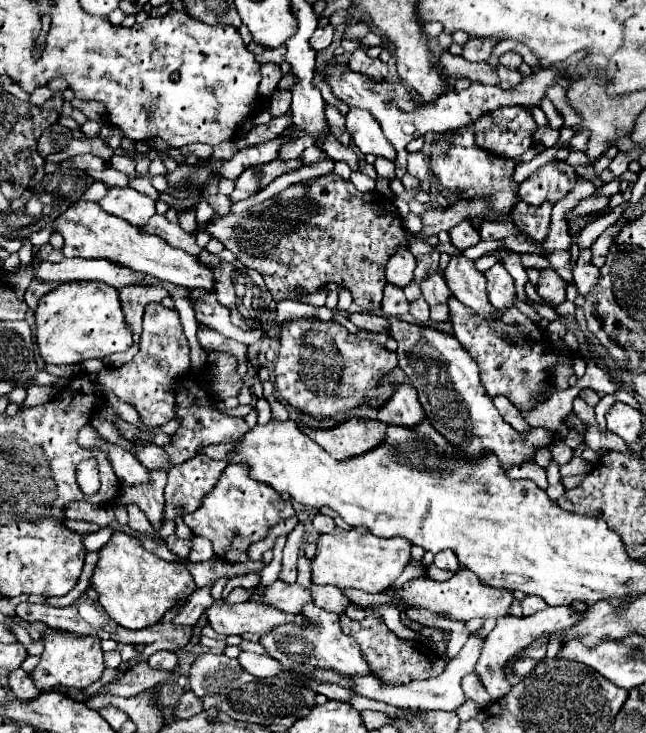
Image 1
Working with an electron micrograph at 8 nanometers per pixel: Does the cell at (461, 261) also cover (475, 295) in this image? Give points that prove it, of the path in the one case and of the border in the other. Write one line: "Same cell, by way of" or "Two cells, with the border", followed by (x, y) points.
Same cell, by way of (471, 278)

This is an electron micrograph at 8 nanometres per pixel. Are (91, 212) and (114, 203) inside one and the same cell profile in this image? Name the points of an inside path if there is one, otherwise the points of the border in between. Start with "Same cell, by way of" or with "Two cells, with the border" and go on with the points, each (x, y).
Two cells, with the border (99, 203), (99, 205), (112, 216), (119, 217), (119, 219), (124, 219), (125, 221), (128, 221), (128, 224), (134, 225), (136, 228), (141, 228)

